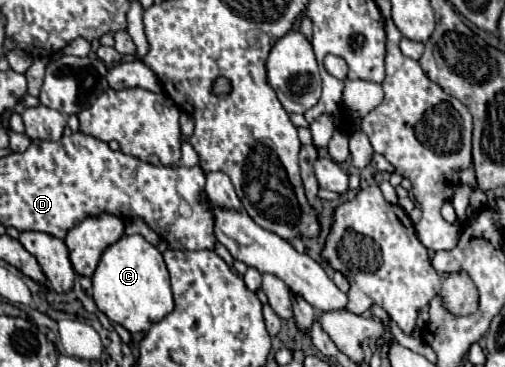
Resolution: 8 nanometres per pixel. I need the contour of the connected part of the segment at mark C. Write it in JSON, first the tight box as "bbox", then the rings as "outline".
{"bbox":[91,235,173,331],"outline":[[[123,235],[101,257],[93,277],[91,295],[97,307],[115,323],[121,323],[127,331],[149,331],[153,323],[159,323],[173,311],[173,293],[169,285],[169,273],[165,261],[155,245],[147,243],[141,235]]]}

